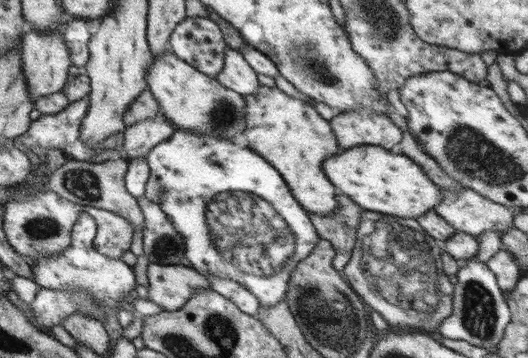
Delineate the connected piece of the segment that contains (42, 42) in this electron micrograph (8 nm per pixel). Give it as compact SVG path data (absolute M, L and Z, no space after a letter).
M26 30L22 39L21 47L21 69L25 75L28 86L28 95L33 105L41 98L58 92L62 92L69 77L71 55L65 45L63 32L52 32L51 34L39 34L32 30Z

